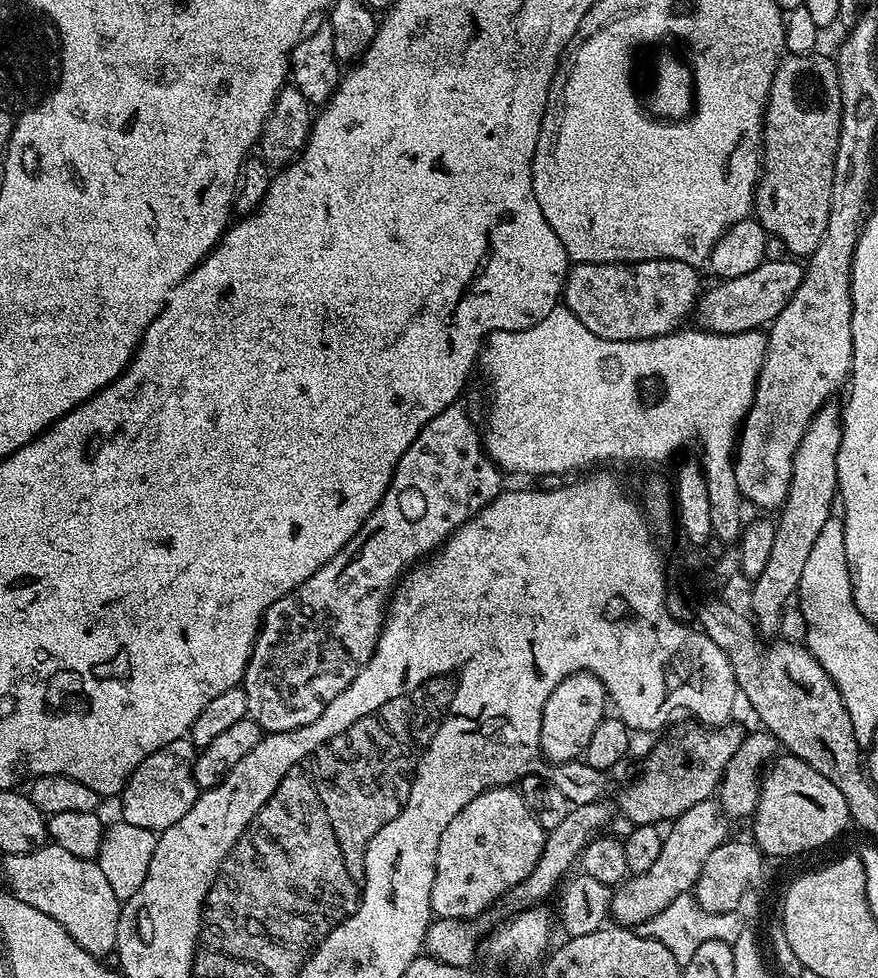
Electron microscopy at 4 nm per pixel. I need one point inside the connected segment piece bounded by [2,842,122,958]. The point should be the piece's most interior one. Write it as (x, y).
(74, 892)

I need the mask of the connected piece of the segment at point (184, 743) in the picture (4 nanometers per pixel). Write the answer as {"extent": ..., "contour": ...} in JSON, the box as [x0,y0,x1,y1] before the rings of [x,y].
{"extent":[121,737,200,834],"contour":[[[184,737],[168,742],[161,750],[144,758],[121,792],[121,819],[132,826],[146,828],[157,834],[181,821],[183,815],[190,812],[200,793],[193,777],[193,762],[197,754],[191,739]]]}

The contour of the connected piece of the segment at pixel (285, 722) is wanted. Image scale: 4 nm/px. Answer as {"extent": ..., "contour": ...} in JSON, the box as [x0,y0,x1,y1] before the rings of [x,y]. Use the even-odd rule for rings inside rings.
{"extent":[242,402,502,733],"contour":[[[460,402],[452,404],[446,410],[442,410],[442,414],[430,418],[430,422],[426,422],[426,426],[422,426],[418,438],[414,438],[414,442],[410,442],[410,450],[406,450],[406,454],[402,454],[386,494],[380,499],[378,506],[370,514],[370,518],[366,518],[366,522],[358,530],[358,534],[354,534],[354,538],[350,538],[350,542],[346,542],[346,546],[342,546],[342,550],[338,550],[338,554],[334,554],[334,558],[330,558],[330,562],[326,562],[326,566],[322,566],[314,574],[310,574],[310,578],[306,578],[306,582],[302,582],[302,586],[298,586],[290,594],[278,598],[278,602],[274,602],[274,606],[265,610],[264,618],[260,621],[260,630],[256,633],[256,645],[252,647],[252,658],[248,661],[242,681],[242,687],[248,699],[247,719],[256,720],[258,726],[265,733],[289,732],[314,722],[314,718],[318,718],[322,714],[322,710],[326,710],[328,703],[334,698],[338,698],[338,694],[342,694],[342,690],[346,690],[346,686],[350,686],[350,682],[354,682],[354,678],[362,670],[362,666],[366,666],[366,662],[370,662],[370,658],[374,654],[380,632],[384,628],[388,601],[393,595],[396,585],[399,584],[400,577],[417,562],[431,557],[453,532],[457,532],[471,516],[477,516],[495,496],[500,495],[502,491],[501,469],[497,468],[496,463],[488,457],[482,443],[481,429],[479,427],[476,429],[471,414],[462,405],[463,403]]]}

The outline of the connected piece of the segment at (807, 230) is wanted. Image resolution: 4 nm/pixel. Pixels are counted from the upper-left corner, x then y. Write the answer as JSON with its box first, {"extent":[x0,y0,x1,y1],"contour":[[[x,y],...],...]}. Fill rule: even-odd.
{"extent":[754,55,842,258],"contour":[[[785,55],[776,68],[768,105],[764,107],[764,172],[762,168],[756,186],[754,216],[769,237],[783,242],[796,258],[812,256],[814,250],[818,250],[818,242],[822,242],[822,234],[826,234],[826,222],[830,222],[830,186],[834,186],[834,154],[838,150],[838,134],[842,126],[842,94],[836,62],[831,55],[820,55]]]}

